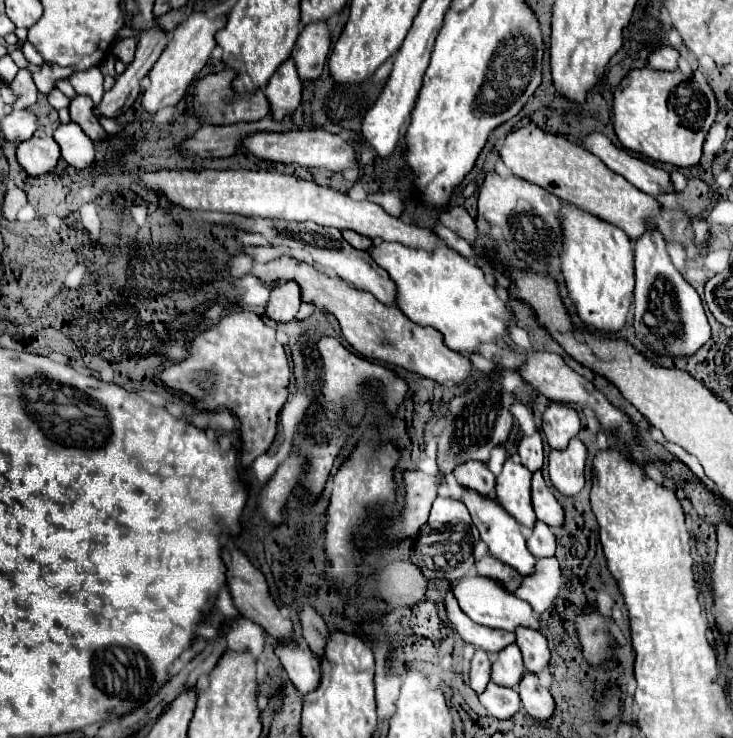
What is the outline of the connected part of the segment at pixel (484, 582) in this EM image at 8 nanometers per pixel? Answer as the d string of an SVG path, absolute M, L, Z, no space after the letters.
M473 574L461 578L455 586L453 586L453 596L459 602L459 608L475 622L481 626L489 626L489 628L501 628L507 632L515 632L515 628L519 626L527 626L533 630L541 630L541 622L539 616L533 612L533 608L519 600L515 594L505 594L501 592L501 586L493 586L493 582L489 582L489 578L477 578Z

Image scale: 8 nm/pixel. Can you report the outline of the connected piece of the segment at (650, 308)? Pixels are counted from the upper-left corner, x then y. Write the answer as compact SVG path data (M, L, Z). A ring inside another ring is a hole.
M653 222L647 224L645 234L641 234L635 242L635 332L637 338L643 340L659 354L669 356L691 356L695 354L709 338L711 328L695 288L685 282L685 278L677 272L665 252L665 238L659 230L655 230Z

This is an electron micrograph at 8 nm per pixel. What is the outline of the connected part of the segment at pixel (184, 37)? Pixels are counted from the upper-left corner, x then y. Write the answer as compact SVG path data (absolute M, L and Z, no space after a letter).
M193 12L183 24L177 26L177 30L173 32L173 40L167 44L167 48L149 72L151 82L141 96L141 104L147 112L157 112L163 106L175 106L185 96L195 74L201 72L211 50L215 48L215 34L225 26L225 22L225 16L209 18L205 12Z

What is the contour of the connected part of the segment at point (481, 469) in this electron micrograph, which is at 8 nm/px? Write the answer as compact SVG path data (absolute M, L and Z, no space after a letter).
M467 462L453 476L455 476L455 480L461 488L467 488L467 490L473 490L481 496L497 500L497 496L495 496L495 476L487 470L487 464Z

